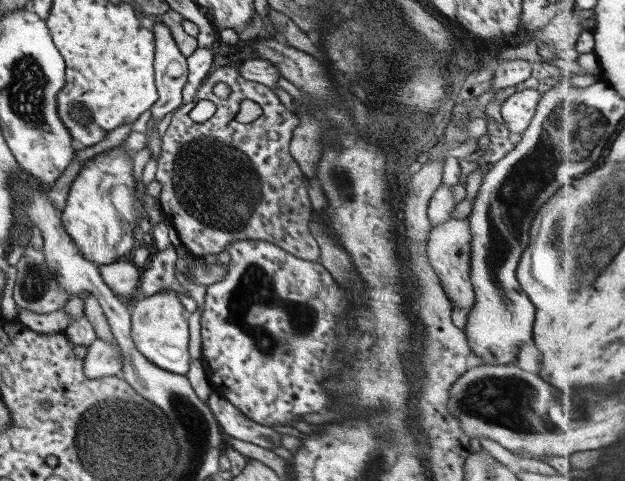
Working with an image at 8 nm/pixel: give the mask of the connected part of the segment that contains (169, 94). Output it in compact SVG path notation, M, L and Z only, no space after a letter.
M155 19L152 25L154 53L153 74L157 100L149 107L151 118L157 123L180 105L181 89L187 80L187 63L180 53L168 27Z

